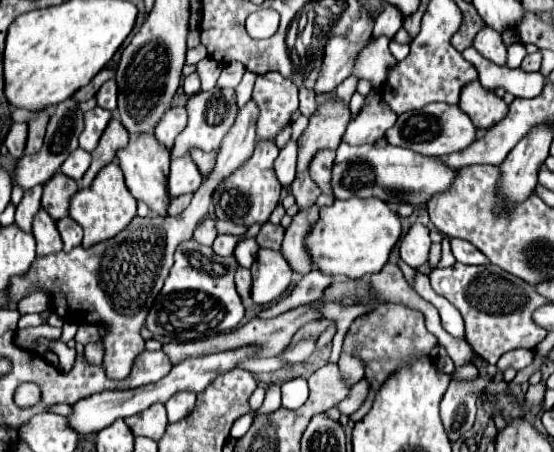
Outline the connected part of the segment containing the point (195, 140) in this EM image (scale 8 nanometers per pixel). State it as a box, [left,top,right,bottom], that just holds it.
[172,88,238,158]

